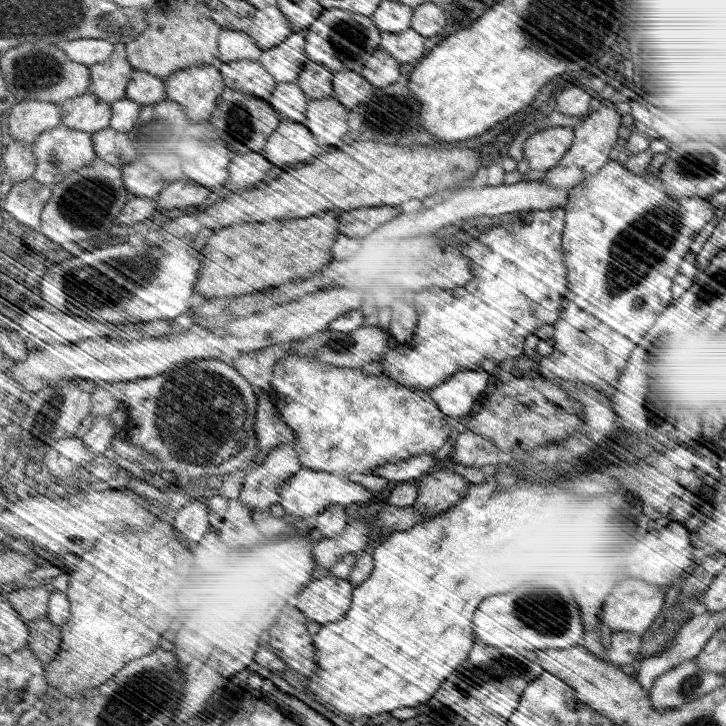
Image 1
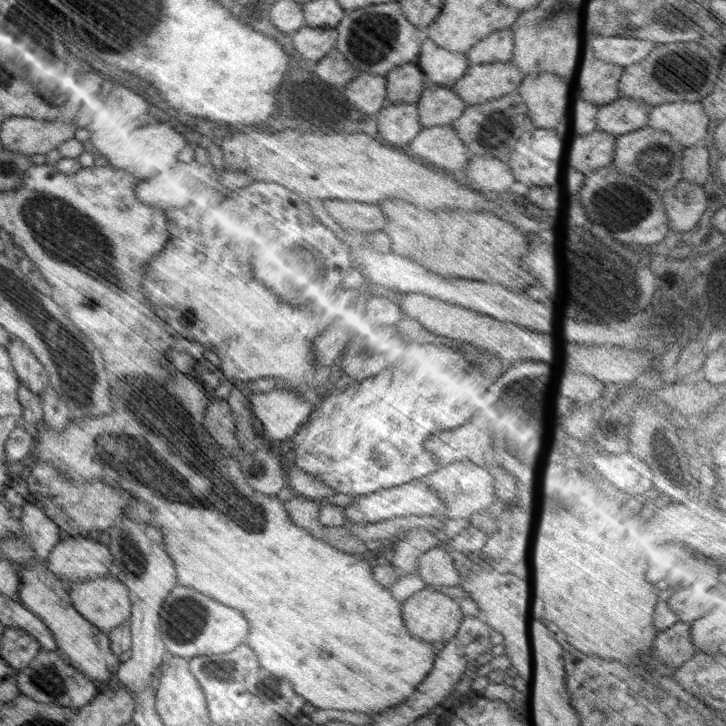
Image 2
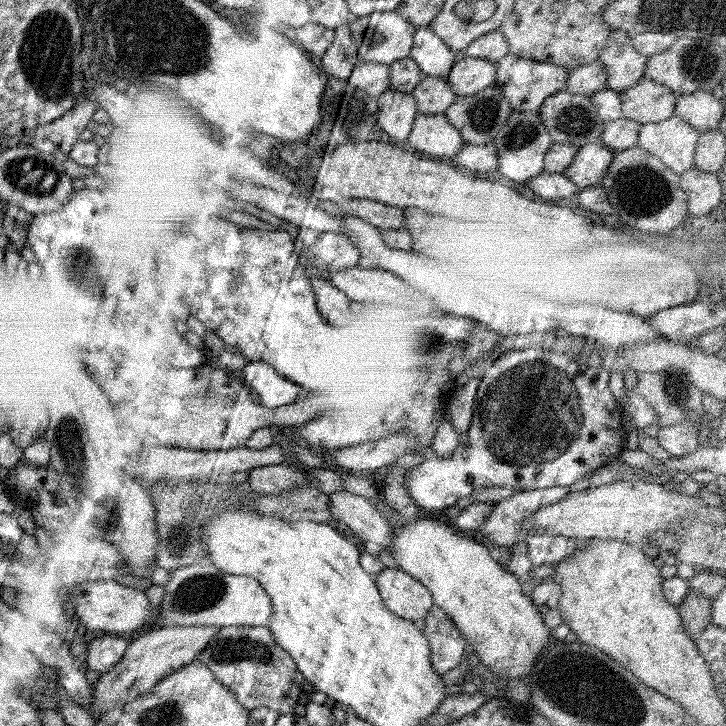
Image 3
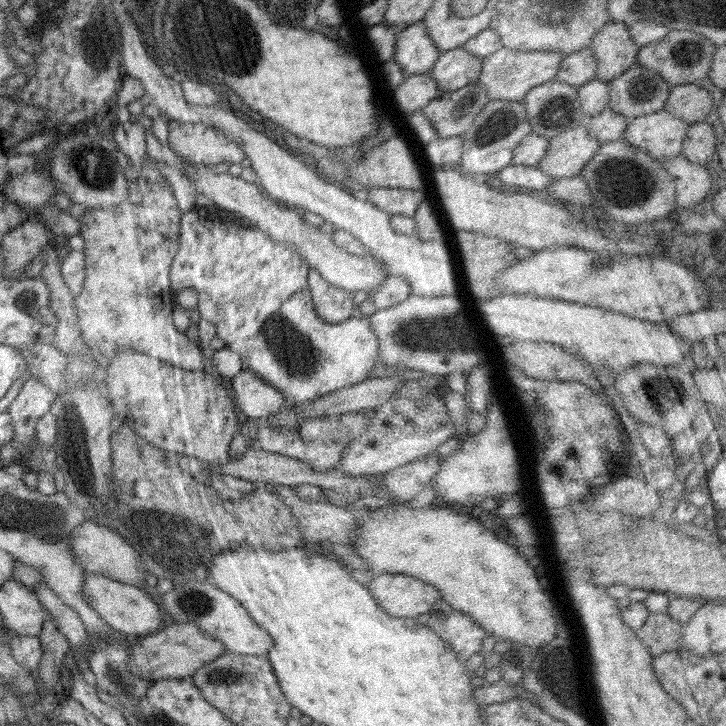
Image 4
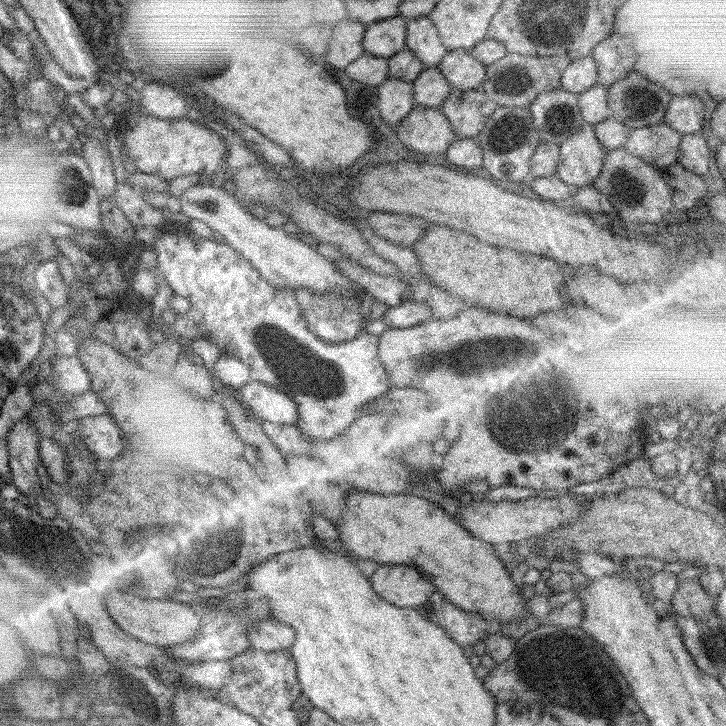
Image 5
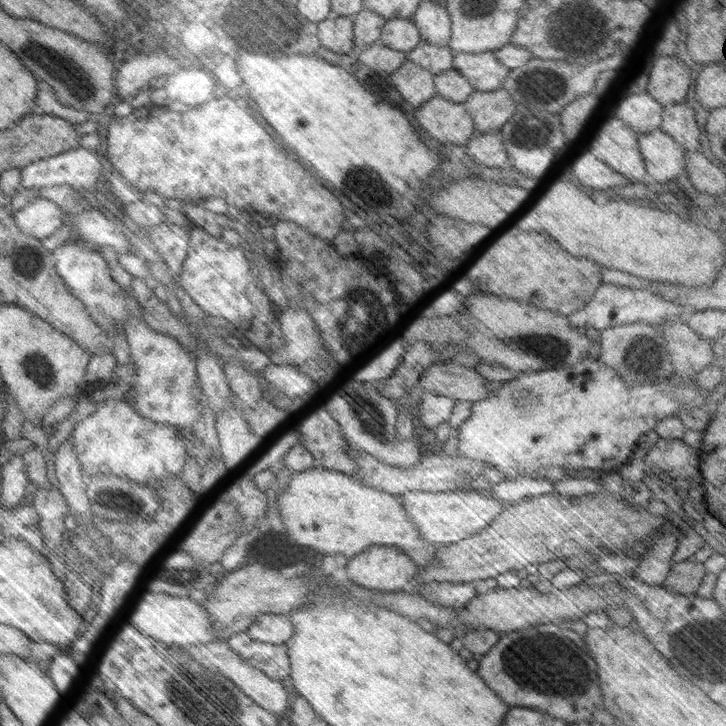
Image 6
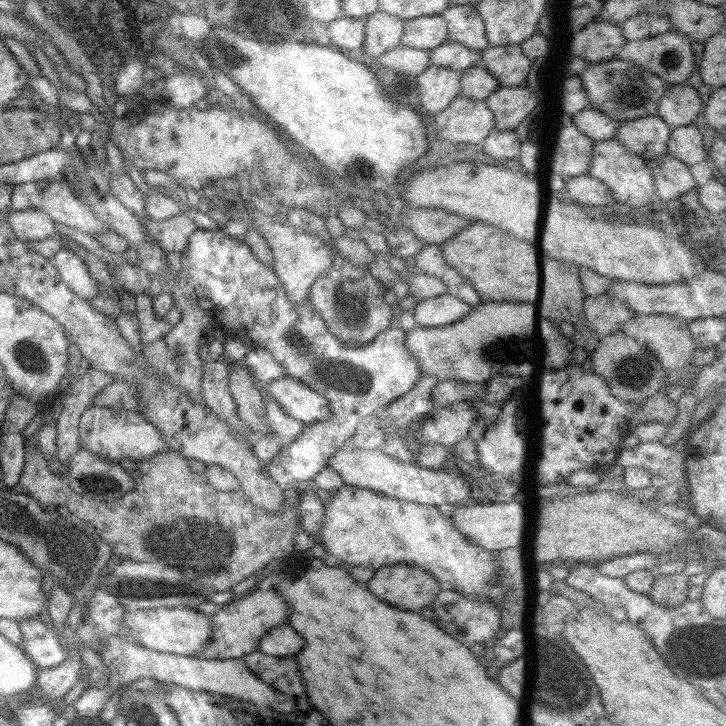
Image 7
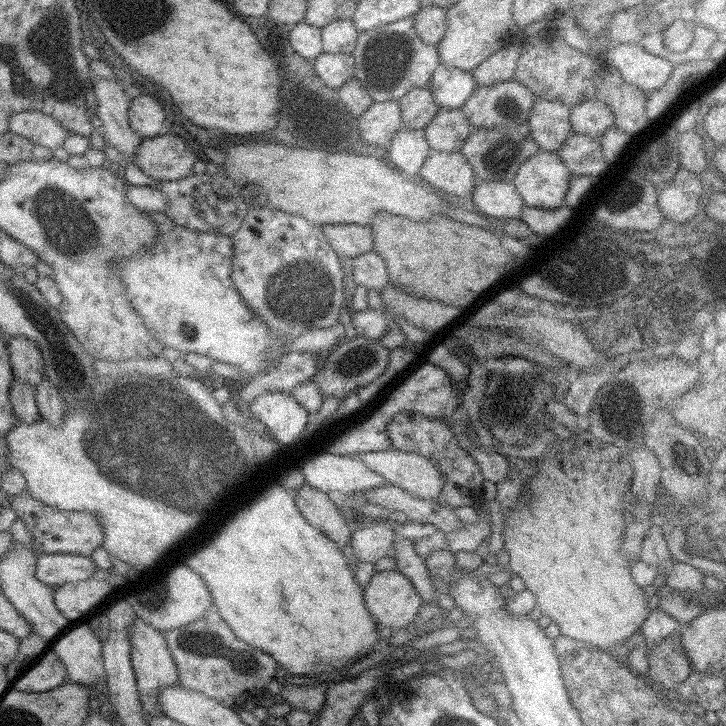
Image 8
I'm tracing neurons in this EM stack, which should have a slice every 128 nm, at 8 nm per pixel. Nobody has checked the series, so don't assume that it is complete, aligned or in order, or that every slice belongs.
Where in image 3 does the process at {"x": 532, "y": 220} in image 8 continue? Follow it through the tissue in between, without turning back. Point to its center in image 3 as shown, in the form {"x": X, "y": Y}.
{"x": 551, "y": 186}

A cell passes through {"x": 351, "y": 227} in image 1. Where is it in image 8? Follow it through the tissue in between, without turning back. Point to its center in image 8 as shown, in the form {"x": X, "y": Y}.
{"x": 349, "y": 242}

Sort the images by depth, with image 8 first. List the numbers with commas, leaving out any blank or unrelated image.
8, 2, 1, 3, 4, 5, 7, 6

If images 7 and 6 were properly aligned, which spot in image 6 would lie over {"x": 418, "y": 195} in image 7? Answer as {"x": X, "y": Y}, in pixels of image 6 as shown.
{"x": 415, "y": 205}

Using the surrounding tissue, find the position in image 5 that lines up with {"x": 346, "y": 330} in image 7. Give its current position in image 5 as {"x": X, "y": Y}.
{"x": 327, "y": 333}

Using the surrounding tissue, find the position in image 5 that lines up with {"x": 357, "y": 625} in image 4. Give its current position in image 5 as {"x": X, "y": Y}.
{"x": 362, "y": 616}

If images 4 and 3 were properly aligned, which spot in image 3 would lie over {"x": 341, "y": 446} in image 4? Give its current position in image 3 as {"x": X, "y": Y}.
{"x": 357, "y": 437}

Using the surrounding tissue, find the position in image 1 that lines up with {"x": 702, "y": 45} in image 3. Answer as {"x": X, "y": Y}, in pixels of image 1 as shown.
{"x": 32, "y": 51}

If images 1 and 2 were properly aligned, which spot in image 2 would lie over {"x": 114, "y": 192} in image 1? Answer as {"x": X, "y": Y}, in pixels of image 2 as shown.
{"x": 591, "y": 188}

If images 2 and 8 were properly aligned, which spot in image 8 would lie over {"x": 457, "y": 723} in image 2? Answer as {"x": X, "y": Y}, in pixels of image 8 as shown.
{"x": 414, "y": 704}

